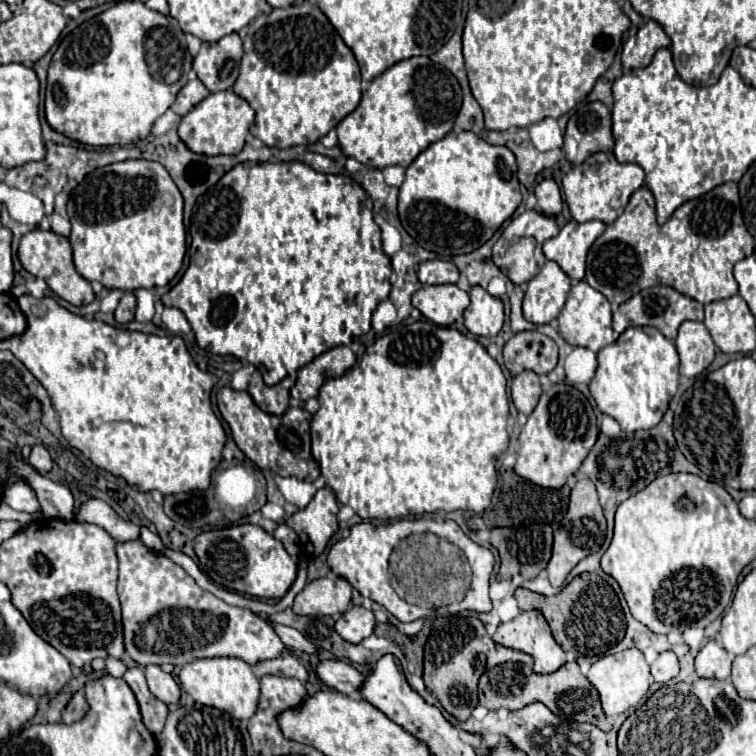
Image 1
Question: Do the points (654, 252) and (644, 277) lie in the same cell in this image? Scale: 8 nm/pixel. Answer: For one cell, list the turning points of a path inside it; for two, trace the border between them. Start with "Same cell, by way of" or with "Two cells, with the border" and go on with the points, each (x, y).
Same cell, by way of (653, 264)

